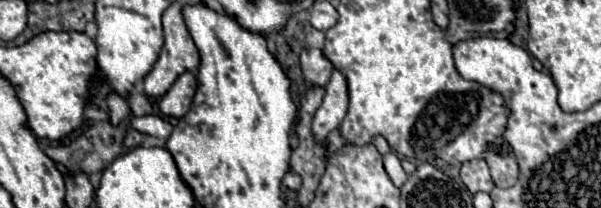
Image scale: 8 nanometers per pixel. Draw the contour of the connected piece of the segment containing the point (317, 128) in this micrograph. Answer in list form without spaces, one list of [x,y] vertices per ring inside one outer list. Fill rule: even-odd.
[[[334,70],[330,82],[326,84],[324,102],[320,104],[312,120],[312,132],[318,142],[324,142],[326,136],[342,124],[346,110],[348,110],[348,82],[340,70]]]

